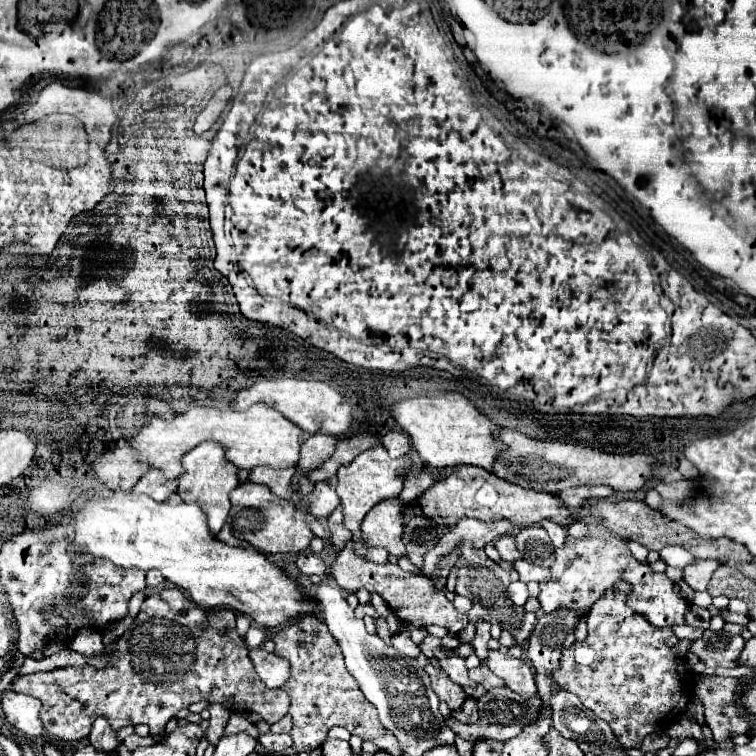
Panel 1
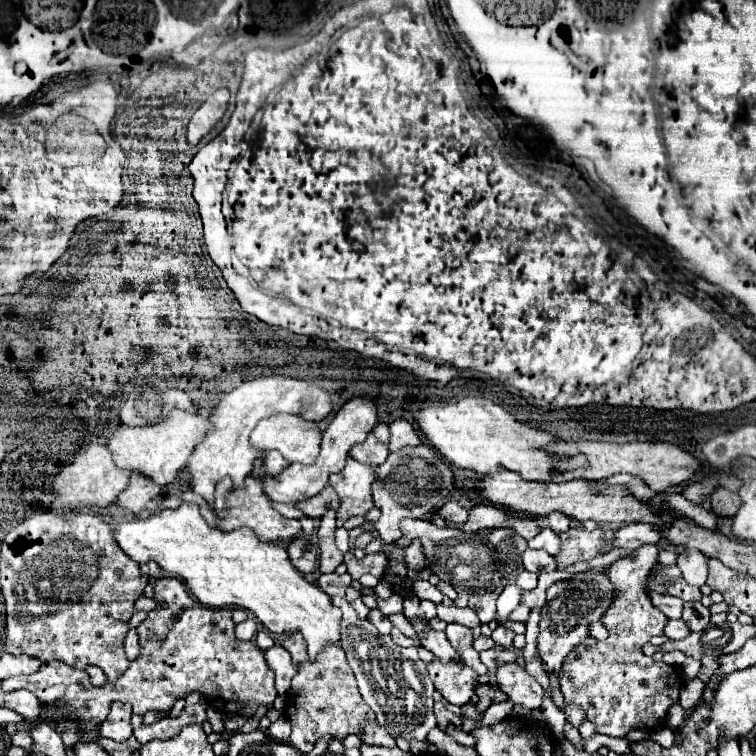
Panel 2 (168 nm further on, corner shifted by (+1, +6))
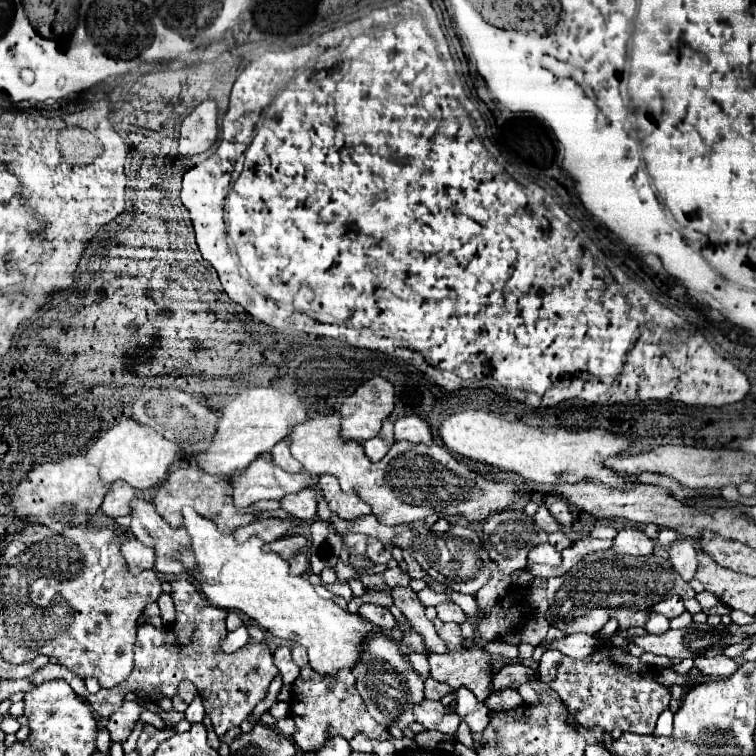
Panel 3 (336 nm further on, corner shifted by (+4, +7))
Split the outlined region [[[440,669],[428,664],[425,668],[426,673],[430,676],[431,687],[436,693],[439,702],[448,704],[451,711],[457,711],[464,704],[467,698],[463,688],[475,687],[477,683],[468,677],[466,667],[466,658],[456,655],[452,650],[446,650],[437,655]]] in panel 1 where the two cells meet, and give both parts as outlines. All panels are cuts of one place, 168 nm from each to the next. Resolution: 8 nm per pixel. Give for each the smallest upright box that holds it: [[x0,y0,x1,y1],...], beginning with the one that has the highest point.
[[436,650,477,688],[425,664,467,711]]

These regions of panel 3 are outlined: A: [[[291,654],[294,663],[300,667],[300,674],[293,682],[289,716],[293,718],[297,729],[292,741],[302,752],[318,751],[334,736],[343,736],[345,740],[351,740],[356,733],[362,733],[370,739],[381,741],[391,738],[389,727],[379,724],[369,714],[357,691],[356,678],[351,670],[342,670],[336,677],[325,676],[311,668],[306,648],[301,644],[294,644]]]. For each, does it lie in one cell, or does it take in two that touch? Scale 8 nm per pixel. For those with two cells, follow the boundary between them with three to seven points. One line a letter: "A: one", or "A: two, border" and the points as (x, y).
A: one

